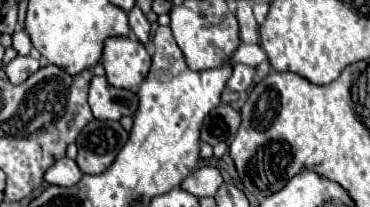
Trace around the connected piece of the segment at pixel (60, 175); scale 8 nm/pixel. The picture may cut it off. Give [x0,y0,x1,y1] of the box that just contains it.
[45,157,83,187]

